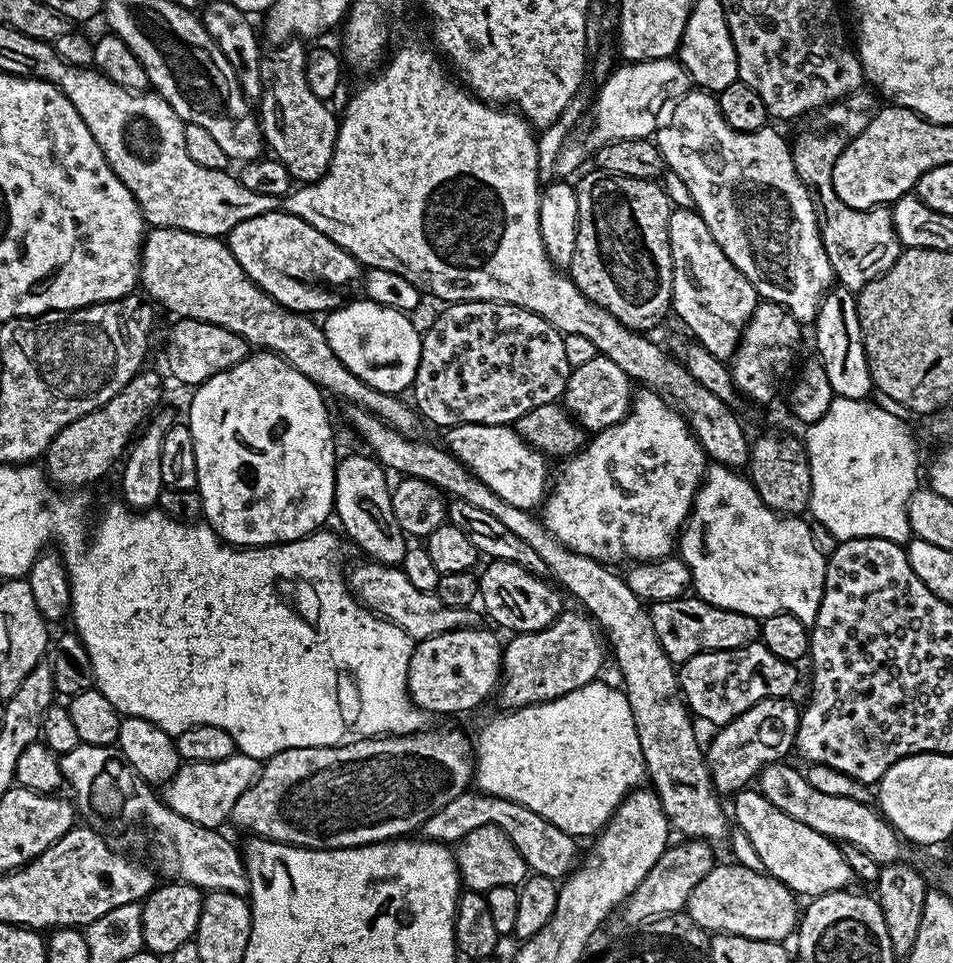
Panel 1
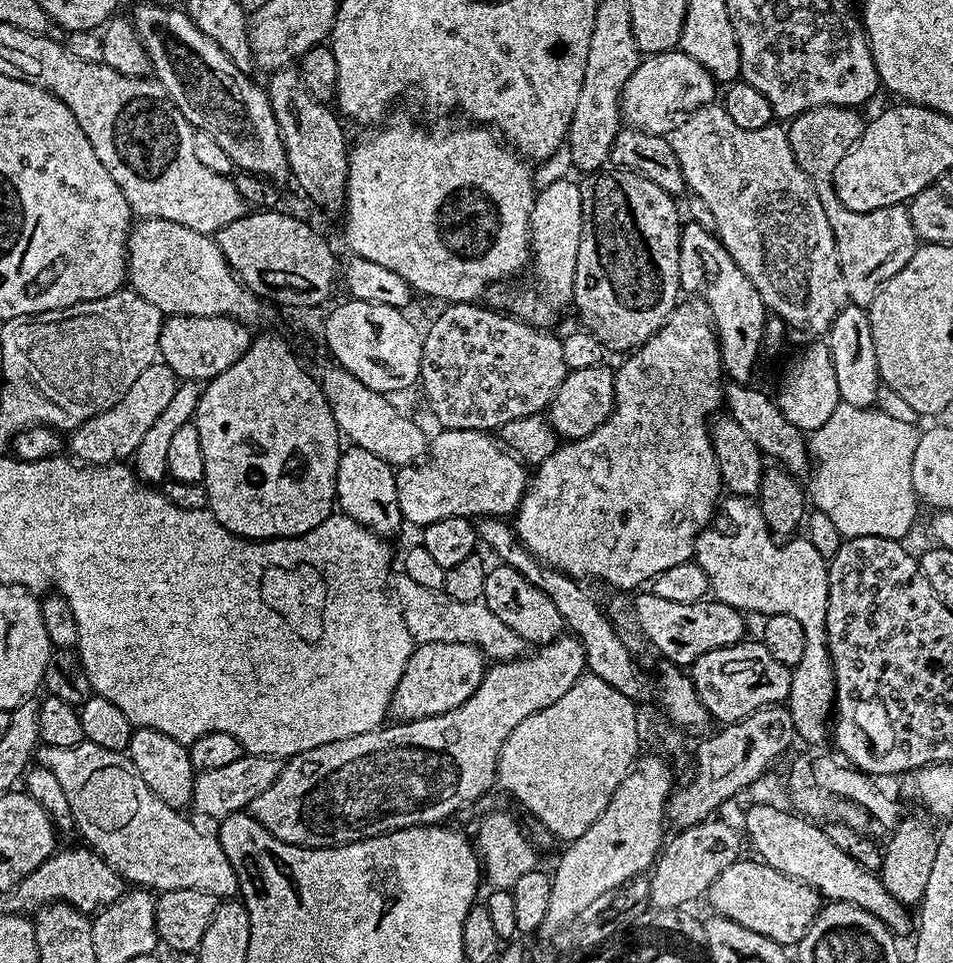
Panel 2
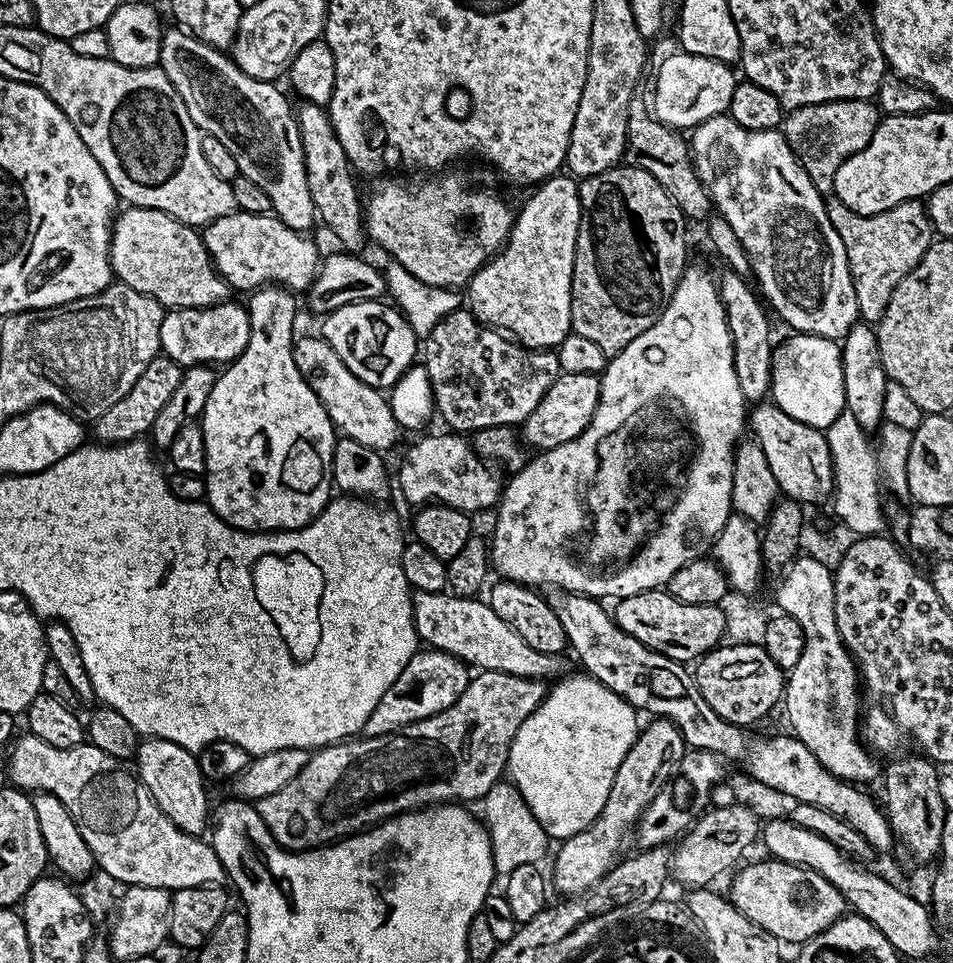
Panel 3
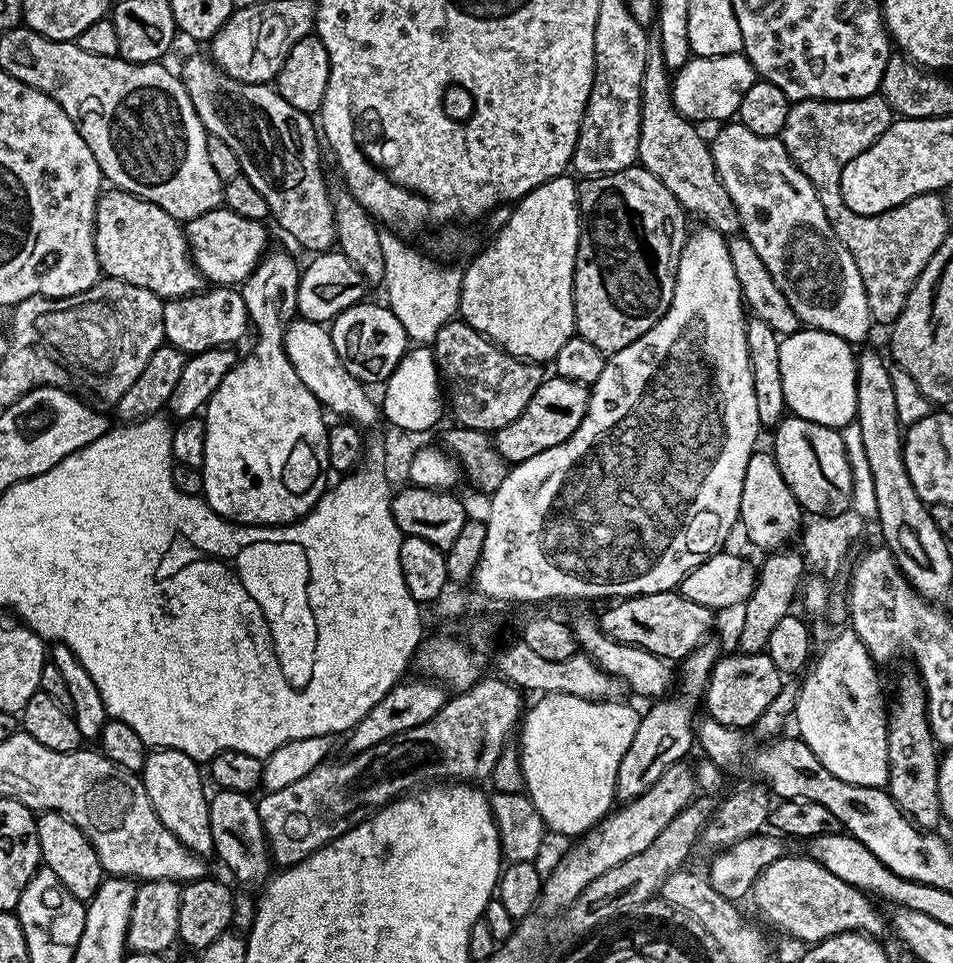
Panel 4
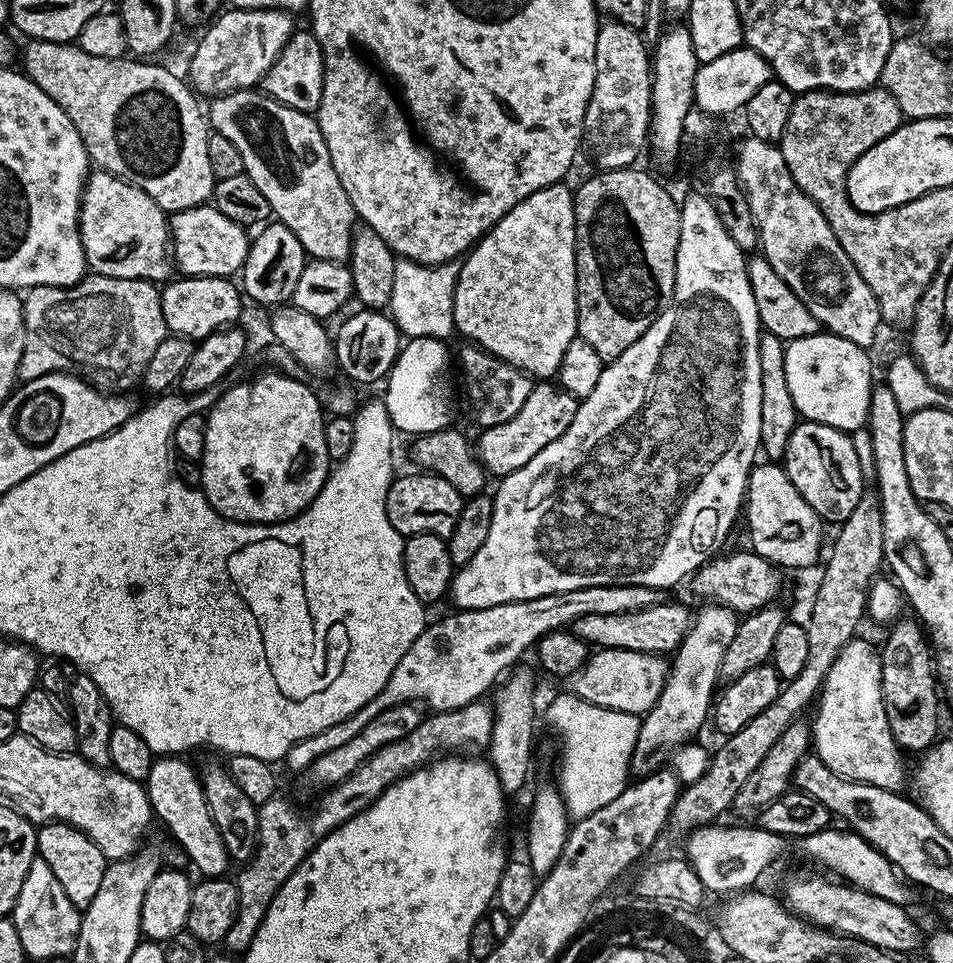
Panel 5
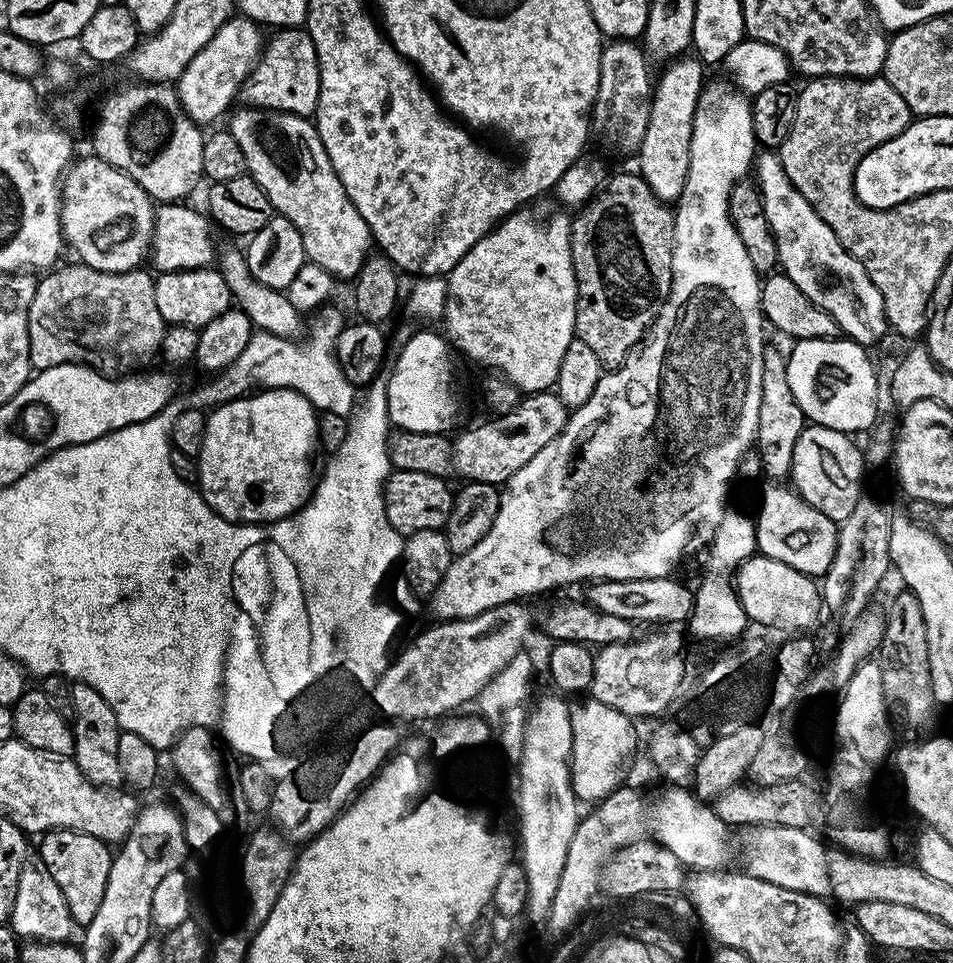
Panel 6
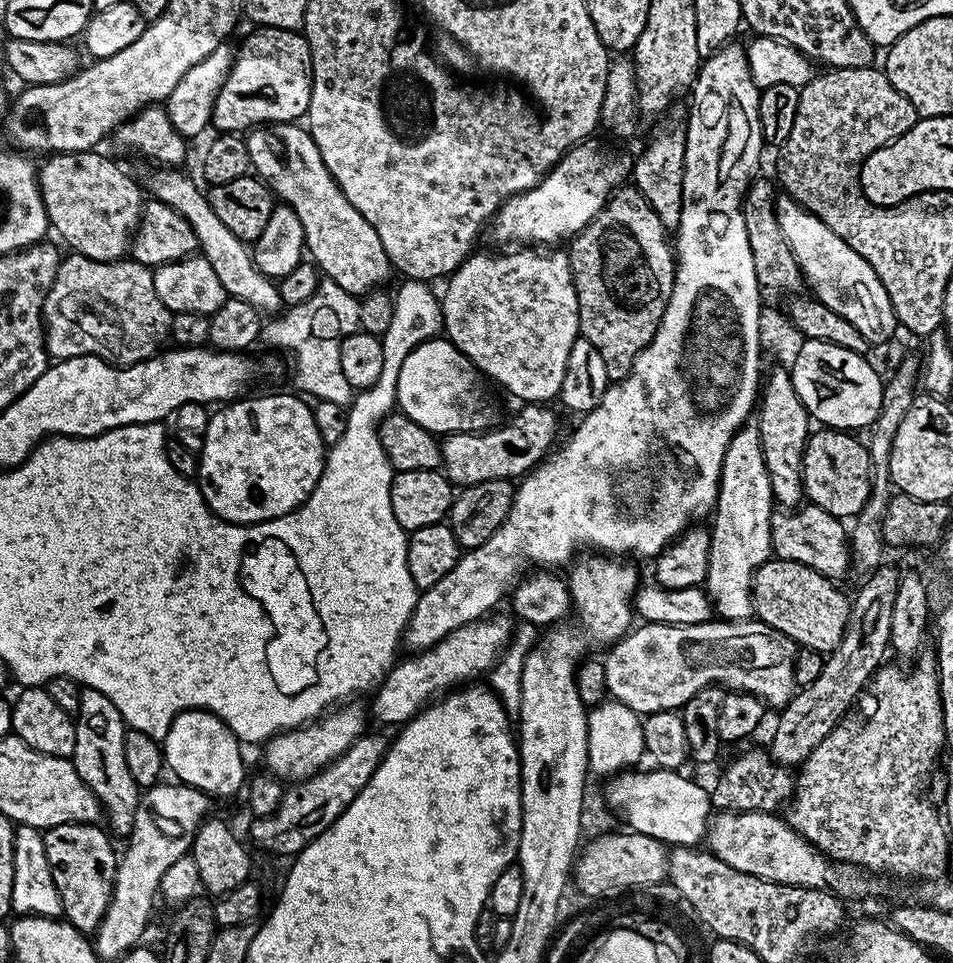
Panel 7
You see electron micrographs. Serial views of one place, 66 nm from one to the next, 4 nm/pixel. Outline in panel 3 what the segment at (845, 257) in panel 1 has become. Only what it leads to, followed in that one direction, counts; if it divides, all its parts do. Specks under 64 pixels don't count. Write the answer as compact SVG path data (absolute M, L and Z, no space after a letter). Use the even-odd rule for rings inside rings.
M831 100L825 104L811 104L791 109L782 121L782 131L790 150L798 158L798 162L806 170L810 182L818 190L826 206L826 214L838 230L838 238L842 238L842 246L846 246L846 258L850 266L850 274L854 282L854 294L858 298L859 319L873 326L880 323L882 314L886 314L886 306L902 278L918 266L918 262L926 254L926 250L934 242L934 229L928 217L927 207L920 200L907 200L885 212L863 216L850 210L836 197L834 190L834 174L846 158L858 154L874 138L874 130L880 125L882 112L872 100Z

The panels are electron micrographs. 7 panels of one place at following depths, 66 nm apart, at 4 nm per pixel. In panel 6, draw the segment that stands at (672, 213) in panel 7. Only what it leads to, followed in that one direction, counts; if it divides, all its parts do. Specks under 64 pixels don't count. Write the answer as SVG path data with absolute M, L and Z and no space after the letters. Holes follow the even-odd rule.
M685 54L673 59L654 84L649 106L649 122L642 138L638 157L638 175L650 186L659 200L675 202L686 186L686 174L690 170L690 138L694 130L694 114L698 98L706 83L705 65L695 55Z

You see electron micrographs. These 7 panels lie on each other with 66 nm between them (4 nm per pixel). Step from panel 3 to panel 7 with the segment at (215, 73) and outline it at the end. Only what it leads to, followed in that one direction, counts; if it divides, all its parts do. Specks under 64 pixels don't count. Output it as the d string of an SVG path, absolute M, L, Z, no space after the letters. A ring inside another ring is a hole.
M293 122L262 124L251 129L246 139L252 168L255 175L269 185L283 203L290 205L294 214L298 214L304 231L304 246L311 263L315 264L327 279L342 286L342 290L360 298L372 289L387 285L388 275L393 275L394 269L382 246L382 238L378 238L378 230L374 230L374 226L370 226L370 222L366 222L366 218L362 218L362 214L354 210L346 194L342 194L342 190L334 182L330 170L326 170L326 162L322 162L322 154L307 127L299 128L300 126L299 123Z

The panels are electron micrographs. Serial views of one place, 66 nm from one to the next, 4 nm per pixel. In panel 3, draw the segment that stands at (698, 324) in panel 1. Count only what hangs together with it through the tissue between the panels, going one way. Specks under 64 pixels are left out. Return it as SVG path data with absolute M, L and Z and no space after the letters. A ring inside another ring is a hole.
M731 270L725 271L725 273L724 277L719 277L718 287L734 342L734 362L736 363L738 384L742 386L745 401L764 402L769 399L772 391L774 339L772 340L772 332L768 329L769 313L758 295L757 289L751 283L748 285L749 281L745 277Z

